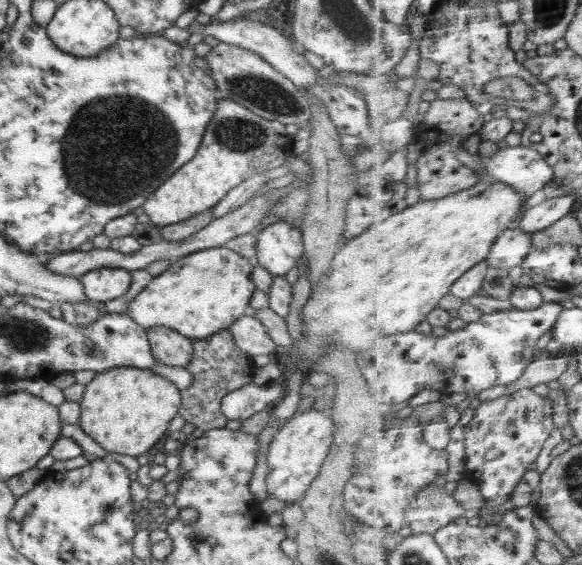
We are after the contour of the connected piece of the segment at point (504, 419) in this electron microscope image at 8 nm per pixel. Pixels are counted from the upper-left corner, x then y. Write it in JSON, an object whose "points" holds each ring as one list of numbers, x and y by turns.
{"points":[[526,388,512,395,506,395,494,401,484,401,475,410,473,420,466,428,467,437,467,477,479,484,482,493,487,499,487,509,480,512,483,524,496,520,505,509,511,505,512,493,518,489,518,485,524,480,530,465,538,461,546,441,550,439,552,431,556,429,554,417,552,417,552,401,534,392,533,388]]}

